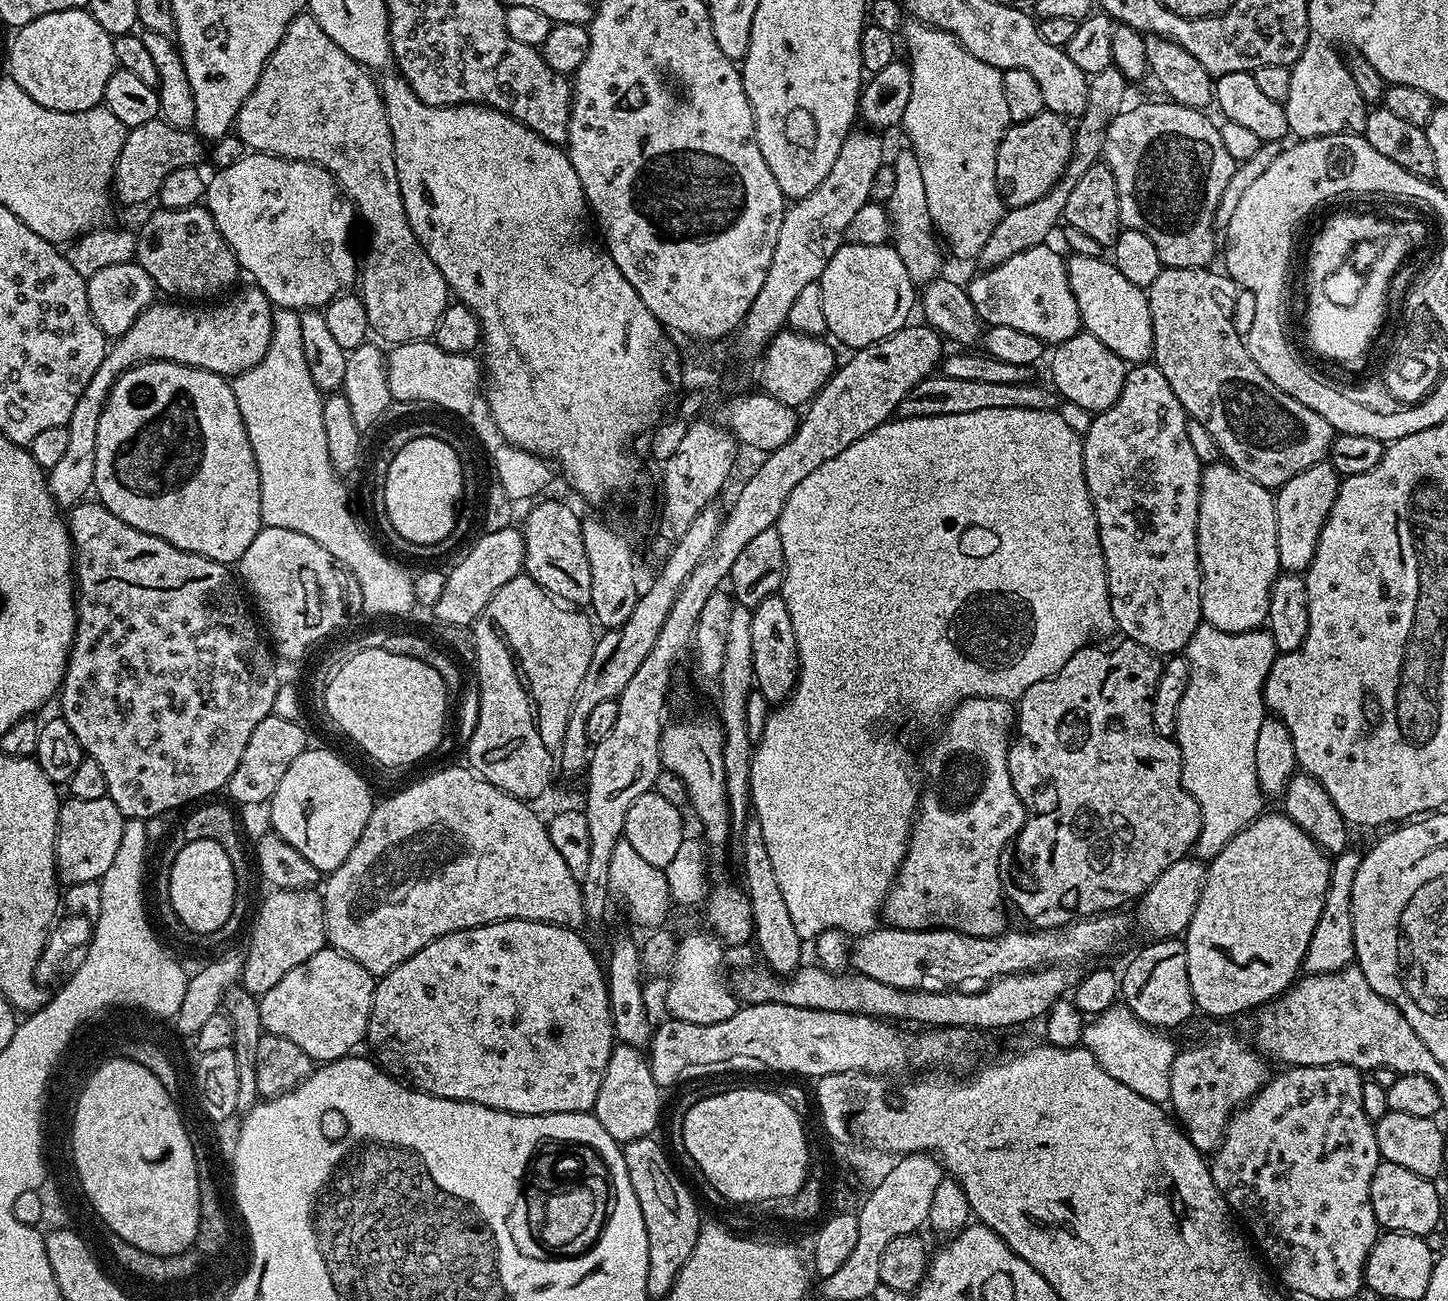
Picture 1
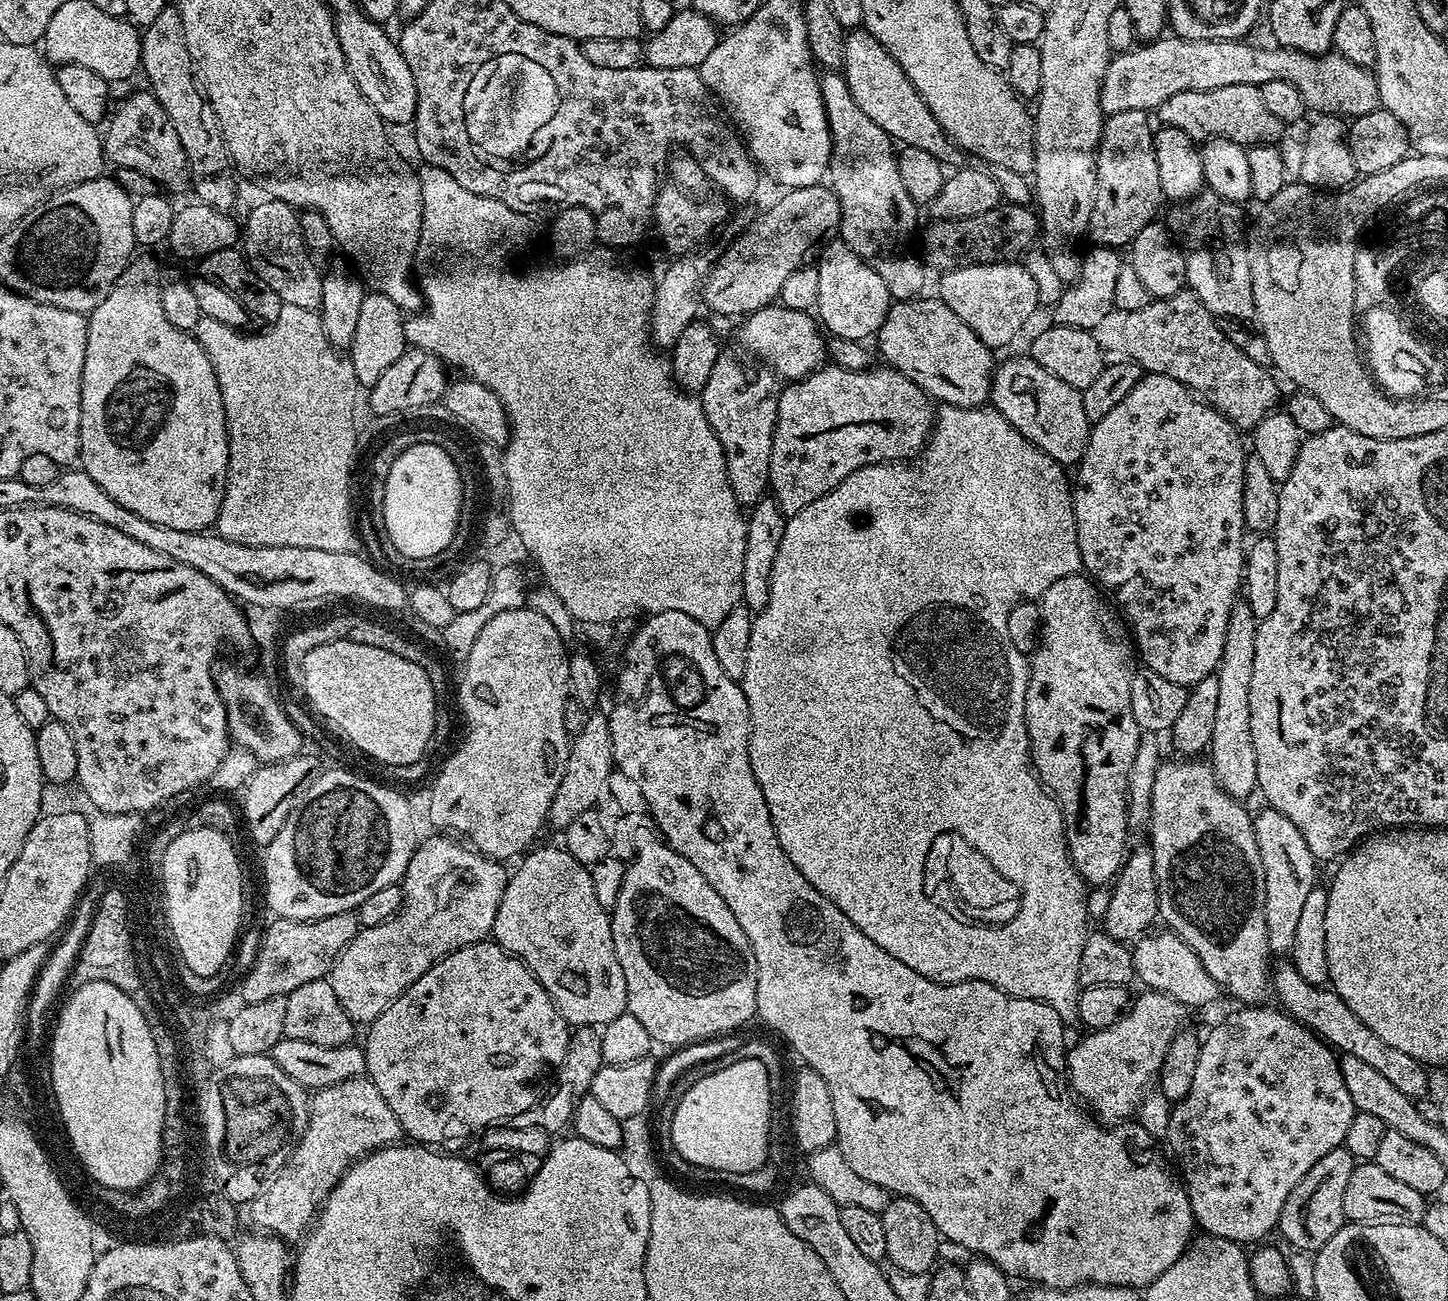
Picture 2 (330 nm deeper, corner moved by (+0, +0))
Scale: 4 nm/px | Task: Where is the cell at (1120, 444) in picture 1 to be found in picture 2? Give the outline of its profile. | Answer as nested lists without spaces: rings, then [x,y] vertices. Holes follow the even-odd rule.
[[[1150,372],[1141,375],[1138,386],[1134,386],[1134,390],[1130,390],[1130,394],[1126,394],[1126,398],[1122,398],[1122,402],[1118,402],[1118,406],[1114,406],[1114,410],[1106,414],[1106,418],[1091,425],[1086,450],[1074,468],[1072,509],[1083,571],[1107,593],[1111,603],[1122,613],[1134,637],[1135,651],[1139,659],[1140,656],[1144,659],[1141,660],[1143,667],[1154,670],[1154,674],[1162,674],[1162,678],[1167,678],[1169,682],[1178,682],[1186,689],[1191,689],[1207,676],[1213,675],[1216,667],[1220,665],[1222,646],[1226,642],[1226,626],[1242,592],[1246,551],[1246,539],[1244,540],[1246,529],[1242,518],[1242,478],[1246,459],[1246,440],[1240,436],[1243,436],[1241,429],[1235,428],[1212,405],[1205,404],[1185,384],[1169,376]]]

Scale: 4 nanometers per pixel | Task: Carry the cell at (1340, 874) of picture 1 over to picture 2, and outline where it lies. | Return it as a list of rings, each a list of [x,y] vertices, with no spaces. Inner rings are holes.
[[[1240,1006],[1237,1007],[1237,1012],[1232,1012],[1228,1017],[1225,1018],[1221,1024],[1216,1024],[1208,1032],[1208,1037],[1205,1035],[1203,1037],[1202,1043],[1200,1045],[1200,1053],[1198,1054],[1198,1067],[1194,1069],[1194,1082],[1190,1085],[1190,1094],[1186,1094],[1186,1098],[1175,1101],[1172,1104],[1172,1113],[1170,1114],[1170,1130],[1168,1131],[1166,1137],[1166,1144],[1172,1147],[1172,1152],[1176,1155],[1176,1160],[1180,1163],[1180,1168],[1184,1171],[1184,1176],[1182,1175],[1182,1183],[1184,1185],[1185,1192],[1188,1193],[1188,1201],[1190,1202],[1190,1210],[1192,1211],[1192,1218],[1195,1227],[1199,1229],[1201,1233],[1207,1234],[1209,1236],[1217,1236],[1218,1238],[1226,1238],[1230,1242],[1239,1244],[1241,1246],[1249,1246],[1248,1244],[1255,1245],[1257,1242],[1255,1240],[1260,1240],[1263,1236],[1268,1236],[1271,1232],[1275,1233],[1277,1231],[1280,1215],[1282,1214],[1282,1206],[1286,1206],[1286,1198],[1290,1198],[1290,1190],[1294,1190],[1294,1186],[1298,1186],[1298,1182],[1302,1182],[1302,1178],[1306,1178],[1306,1170],[1310,1170],[1310,1166],[1314,1166],[1314,1162],[1318,1162],[1318,1158],[1322,1158],[1326,1154],[1330,1154],[1330,1150],[1341,1147],[1346,1138],[1346,1130],[1350,1130],[1350,1122],[1354,1117],[1356,1117],[1356,1107],[1354,1102],[1350,1098],[1350,1090],[1346,1090],[1346,1082],[1342,1082],[1342,1070],[1340,1069],[1340,1062],[1337,1053],[1333,1051],[1329,1045],[1325,1044],[1321,1037],[1317,1036],[1312,1029],[1308,1028],[1304,1024],[1299,1024],[1295,1018],[1288,1015],[1287,1012],[1281,1010],[1279,1007],[1273,1006],[1273,1008],[1268,1008],[1269,1006]]]

